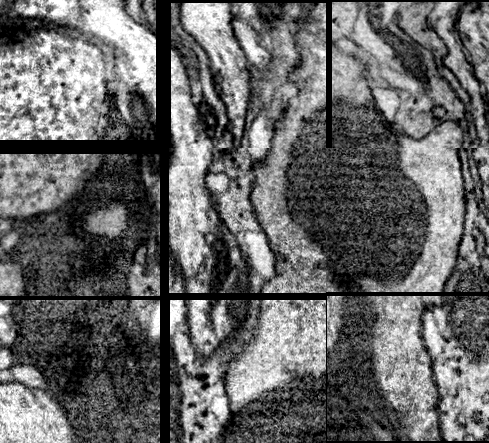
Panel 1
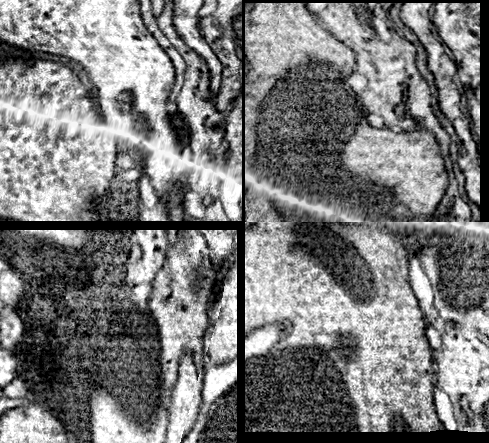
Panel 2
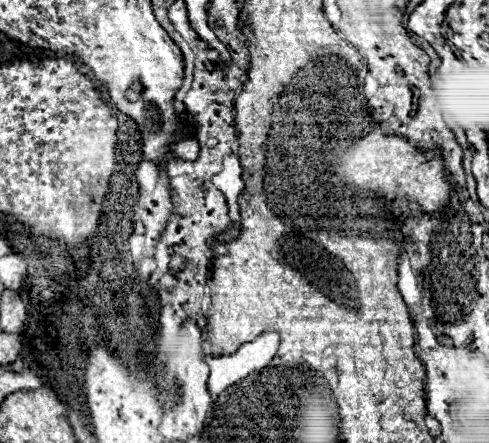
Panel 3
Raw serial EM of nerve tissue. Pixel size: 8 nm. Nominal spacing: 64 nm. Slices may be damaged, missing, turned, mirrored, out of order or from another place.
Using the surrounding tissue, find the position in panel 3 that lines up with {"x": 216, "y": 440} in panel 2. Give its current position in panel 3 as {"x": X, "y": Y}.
{"x": 217, "y": 439}

